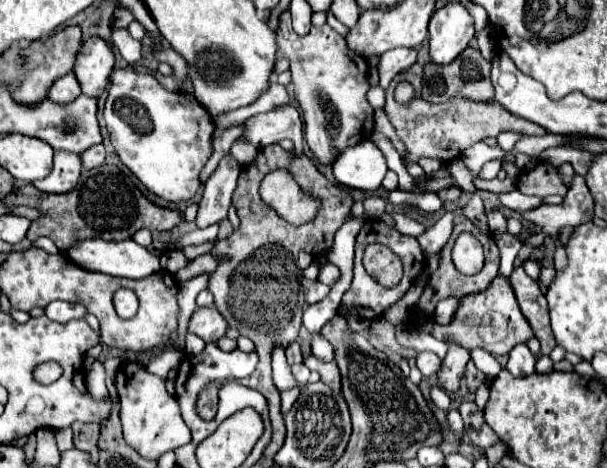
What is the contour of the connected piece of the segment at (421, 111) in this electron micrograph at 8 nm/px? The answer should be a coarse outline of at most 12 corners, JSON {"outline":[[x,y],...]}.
{"outline":[[421,64],[405,82],[407,104],[387,88],[383,108],[407,146],[407,162],[451,162],[505,130],[547,134],[497,102],[419,100]]}

